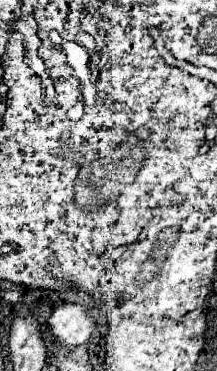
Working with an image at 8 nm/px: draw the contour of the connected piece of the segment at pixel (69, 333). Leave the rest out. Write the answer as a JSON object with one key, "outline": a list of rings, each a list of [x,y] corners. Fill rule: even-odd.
{"outline":[[[62,304],[52,312],[52,316],[46,322],[46,328],[58,344],[66,348],[76,348],[88,342],[96,328],[96,322],[98,318],[90,314],[86,306]]]}

